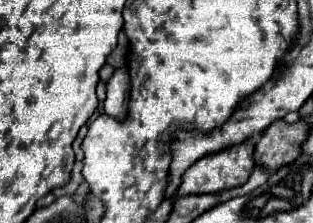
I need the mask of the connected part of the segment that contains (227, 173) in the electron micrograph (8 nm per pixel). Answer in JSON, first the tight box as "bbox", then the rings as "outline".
{"bbox":[178,140,254,194],"outline":[[[248,140],[230,150],[204,156],[184,172],[178,194],[216,194],[224,188],[242,186],[254,170],[252,150],[254,144]]]}

